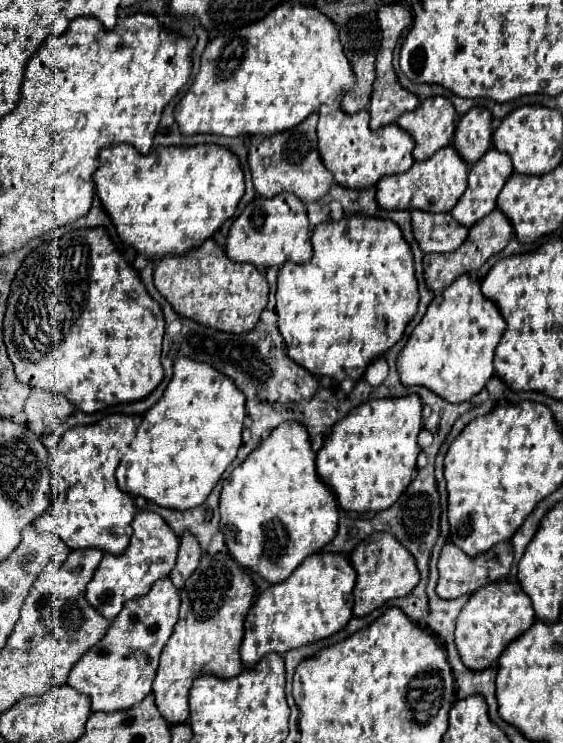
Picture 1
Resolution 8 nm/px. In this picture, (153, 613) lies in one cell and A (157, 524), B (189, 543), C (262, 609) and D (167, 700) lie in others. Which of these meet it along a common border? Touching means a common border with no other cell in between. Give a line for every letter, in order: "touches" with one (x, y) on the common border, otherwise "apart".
A: touches (138, 596)
B: touches (172, 583)
C: apart
D: touches (167, 640)

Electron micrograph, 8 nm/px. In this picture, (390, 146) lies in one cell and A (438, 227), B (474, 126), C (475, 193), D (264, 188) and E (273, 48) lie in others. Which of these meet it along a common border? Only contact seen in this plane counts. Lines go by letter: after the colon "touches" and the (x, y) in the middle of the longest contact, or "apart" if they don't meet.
A: apart
B: apart
C: apart
D: touches (318, 149)
E: touches (328, 104)

